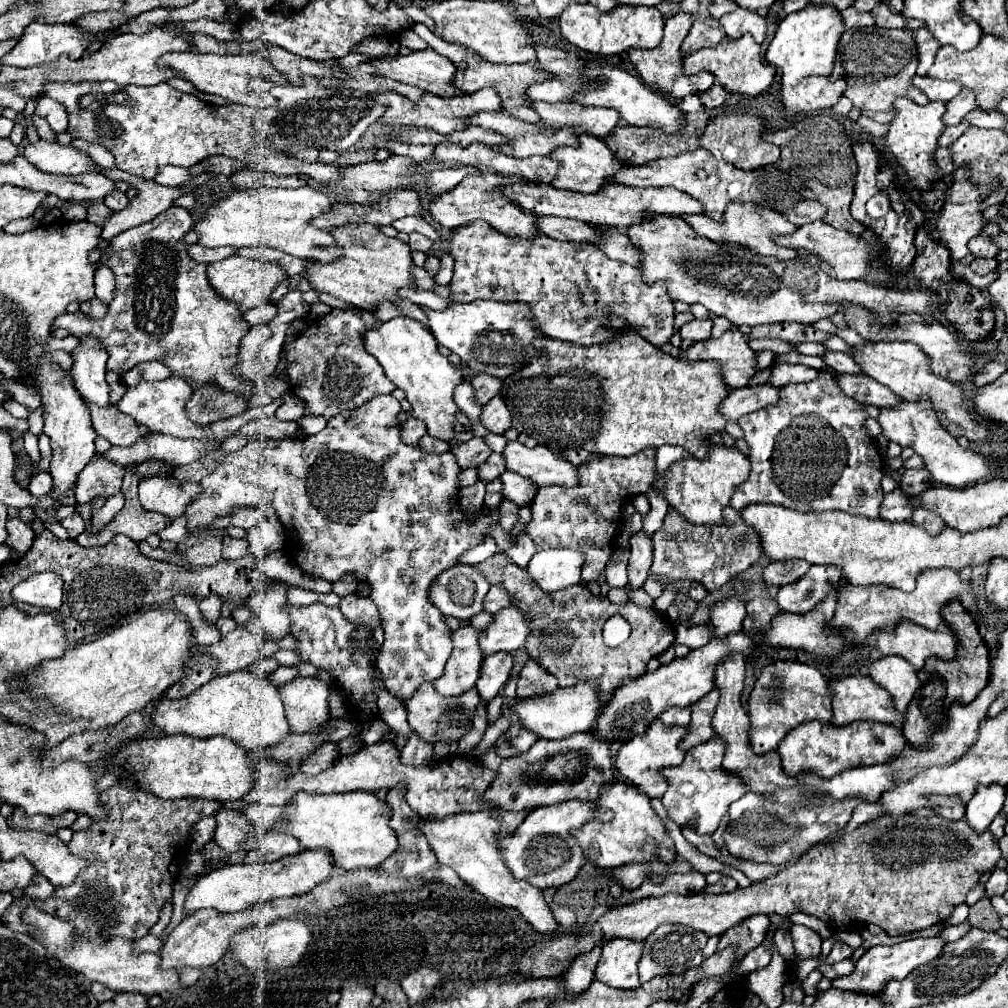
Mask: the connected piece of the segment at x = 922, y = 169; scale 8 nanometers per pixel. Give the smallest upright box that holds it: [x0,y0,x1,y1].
[884,98,946,190]

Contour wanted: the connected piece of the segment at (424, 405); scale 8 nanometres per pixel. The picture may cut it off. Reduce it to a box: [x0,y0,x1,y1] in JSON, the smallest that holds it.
[364,316,464,442]

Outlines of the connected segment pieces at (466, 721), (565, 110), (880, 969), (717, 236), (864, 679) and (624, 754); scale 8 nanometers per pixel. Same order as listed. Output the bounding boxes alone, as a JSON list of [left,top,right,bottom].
[[406,684,480,744],[532,102,620,138],[832,936,946,994],[684,204,800,262],[830,676,900,726],[616,718,686,798]]

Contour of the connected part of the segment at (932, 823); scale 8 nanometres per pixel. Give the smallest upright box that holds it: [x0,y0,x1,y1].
[518,814,1000,978]

